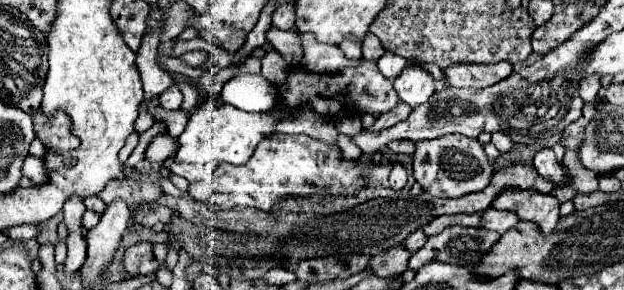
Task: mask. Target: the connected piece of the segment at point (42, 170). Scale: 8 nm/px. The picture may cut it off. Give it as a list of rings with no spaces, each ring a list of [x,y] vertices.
[[[28,155],[28,159],[24,161],[24,175],[18,183],[16,189],[30,189],[30,187],[36,187],[48,181],[48,167],[42,159],[36,159],[32,155]]]

